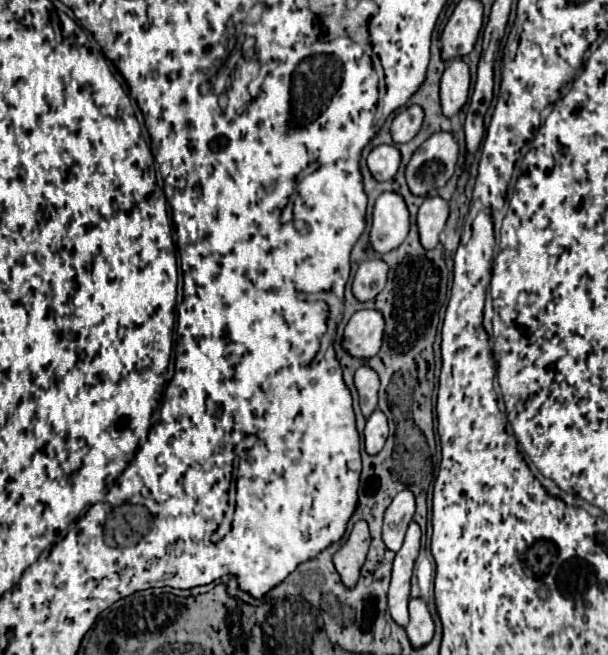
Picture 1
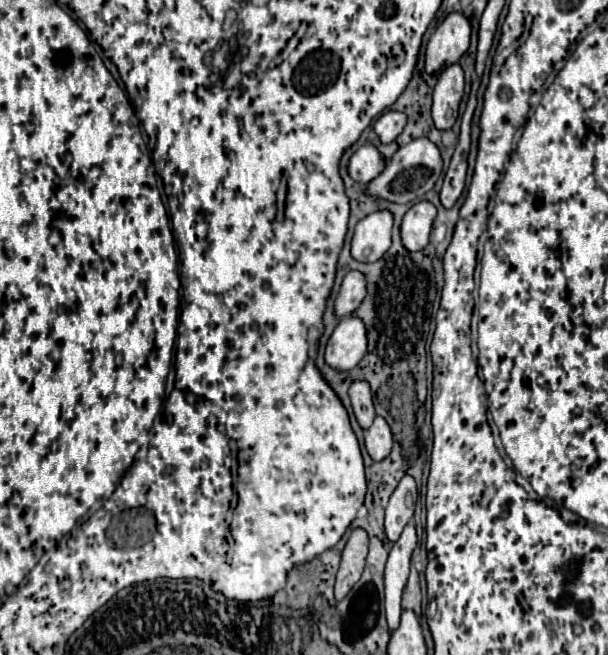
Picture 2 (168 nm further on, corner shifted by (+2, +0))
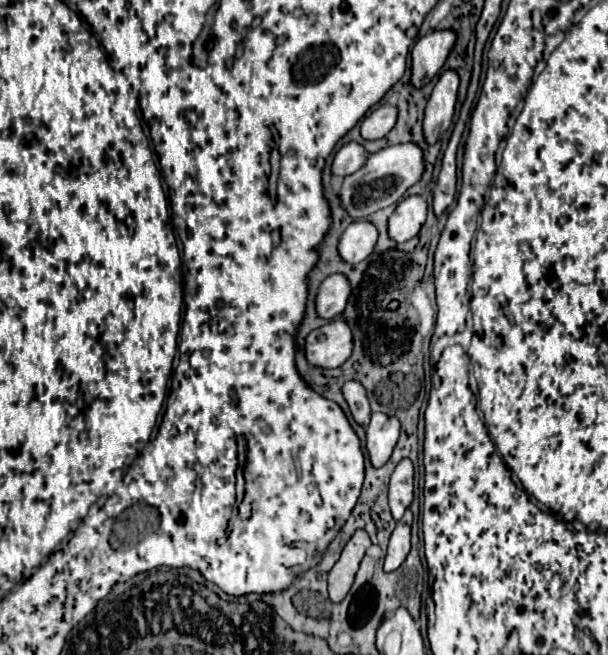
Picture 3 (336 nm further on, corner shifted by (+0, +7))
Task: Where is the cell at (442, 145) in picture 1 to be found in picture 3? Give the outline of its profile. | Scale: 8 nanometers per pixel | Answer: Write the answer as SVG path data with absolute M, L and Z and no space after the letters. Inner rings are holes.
M397 144L397 146L387 146L375 154L369 156L369 160L353 174L345 176L343 186L339 188L337 196L341 200L341 206L345 208L345 212L353 218L367 218L369 214L387 208L391 204L397 204L409 186L413 186L425 168L425 160L423 160L423 152L413 144Z

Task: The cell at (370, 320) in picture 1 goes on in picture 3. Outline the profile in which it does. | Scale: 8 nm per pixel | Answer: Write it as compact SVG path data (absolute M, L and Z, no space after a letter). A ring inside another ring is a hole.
M331 320L305 338L305 358L311 366L339 368L353 354L353 334L345 320Z

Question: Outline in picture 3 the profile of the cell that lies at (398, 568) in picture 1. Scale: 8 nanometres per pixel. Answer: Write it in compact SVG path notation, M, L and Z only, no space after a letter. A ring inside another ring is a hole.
M405 510L405 516L397 522L391 538L389 538L389 548L387 548L387 556L385 556L385 572L393 572L397 570L403 560L409 554L409 534L411 532L411 510Z

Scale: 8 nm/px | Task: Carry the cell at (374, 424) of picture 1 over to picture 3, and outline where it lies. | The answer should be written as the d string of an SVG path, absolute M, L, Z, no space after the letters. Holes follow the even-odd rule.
M385 414L371 416L371 422L367 426L367 452L373 468L381 468L389 460L399 440L399 432L401 426L395 416Z

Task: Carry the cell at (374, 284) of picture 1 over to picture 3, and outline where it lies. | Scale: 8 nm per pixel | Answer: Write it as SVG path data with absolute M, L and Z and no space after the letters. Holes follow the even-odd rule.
M333 274L329 278L325 278L319 286L317 298L315 298L315 310L319 318L325 320L333 320L337 318L345 306L347 306L347 298L349 298L349 280L341 274Z

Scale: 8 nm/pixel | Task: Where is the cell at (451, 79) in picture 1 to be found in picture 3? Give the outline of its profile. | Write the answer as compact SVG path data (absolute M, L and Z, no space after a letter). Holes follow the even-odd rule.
M447 70L439 76L423 114L423 136L427 144L435 144L439 136L451 126L455 102L457 102L459 76Z

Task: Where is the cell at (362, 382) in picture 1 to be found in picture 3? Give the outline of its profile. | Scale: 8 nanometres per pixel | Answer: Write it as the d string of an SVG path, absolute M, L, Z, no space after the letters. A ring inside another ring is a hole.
M351 380L351 382L345 382L345 384L343 384L341 392L343 392L343 398L345 398L347 404L349 404L349 410L351 410L351 414L353 414L353 420L355 420L359 426L367 428L369 418L371 418L371 408L369 408L369 400L367 400L365 388L363 388L361 384L357 384L355 380Z

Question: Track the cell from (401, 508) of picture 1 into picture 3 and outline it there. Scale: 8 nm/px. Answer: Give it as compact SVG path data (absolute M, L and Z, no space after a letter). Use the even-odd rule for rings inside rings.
M403 458L391 474L389 482L389 508L395 520L403 516L413 500L413 464L409 458Z

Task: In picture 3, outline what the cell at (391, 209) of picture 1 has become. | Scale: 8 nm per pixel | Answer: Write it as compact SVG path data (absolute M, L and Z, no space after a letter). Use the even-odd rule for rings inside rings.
M355 220L353 224L349 224L349 228L339 238L337 252L339 252L341 260L345 260L349 264L357 264L373 252L375 242L377 242L375 226L365 220Z

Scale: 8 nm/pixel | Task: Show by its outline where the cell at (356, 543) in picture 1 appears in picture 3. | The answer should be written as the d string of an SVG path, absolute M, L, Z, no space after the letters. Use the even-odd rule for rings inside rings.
M357 530L351 536L351 540L345 544L341 558L337 560L337 564L329 572L329 598L331 598L331 602L337 604L347 596L347 592L353 584L353 578L359 570L361 558L365 556L369 546L371 546L371 540L365 530Z

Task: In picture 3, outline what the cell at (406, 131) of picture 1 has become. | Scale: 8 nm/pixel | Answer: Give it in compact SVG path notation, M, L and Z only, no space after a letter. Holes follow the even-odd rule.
M379 106L377 110L369 112L361 122L361 136L365 140L379 140L387 136L387 132L395 126L397 120L397 106Z

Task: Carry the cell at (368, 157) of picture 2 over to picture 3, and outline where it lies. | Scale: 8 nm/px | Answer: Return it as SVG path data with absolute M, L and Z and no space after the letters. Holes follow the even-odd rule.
M357 142L345 144L333 158L331 164L331 174L333 176L349 176L357 172L365 164L365 150Z

